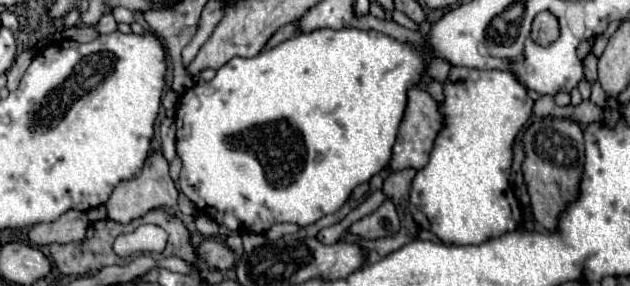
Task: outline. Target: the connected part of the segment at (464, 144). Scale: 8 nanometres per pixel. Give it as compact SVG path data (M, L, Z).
M451 66L447 80L443 82L443 96L445 100L439 102L439 112L443 116L443 126L435 138L433 144L433 152L431 158L427 162L427 166L423 170L417 170L417 176L413 180L413 188L411 188L411 202L409 202L409 210L413 214L413 220L417 222L417 226L421 230L431 230L433 234L439 236L439 240L447 242L447 244L483 244L491 238L499 238L507 232L515 232L517 228L521 228L523 224L523 214L521 214L521 206L509 186L509 176L511 176L511 162L513 162L513 142L519 134L519 130L525 126L525 122L529 120L531 112L533 112L533 100L527 96L527 88L519 82L519 78L515 76L515 72L511 70L469 70L469 68L461 68L461 66Z

